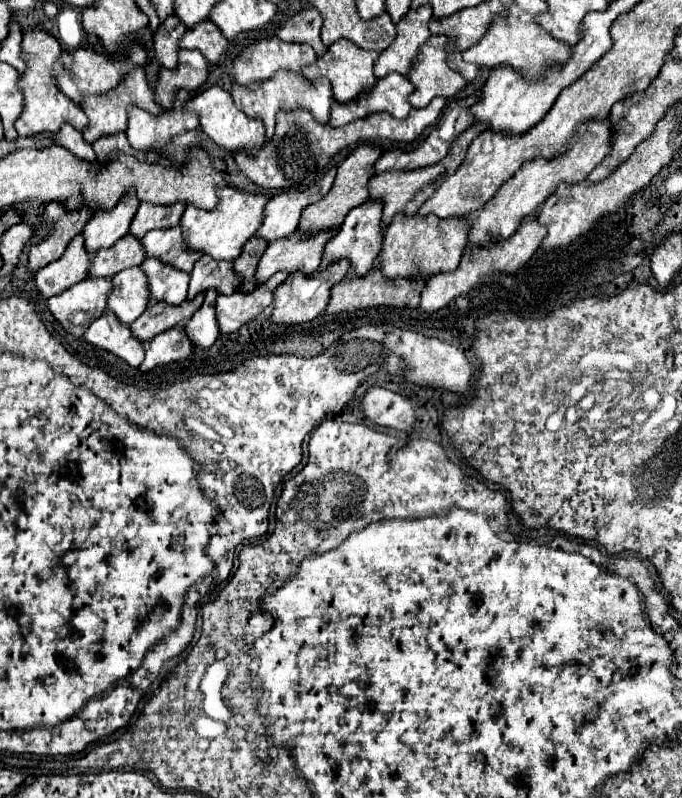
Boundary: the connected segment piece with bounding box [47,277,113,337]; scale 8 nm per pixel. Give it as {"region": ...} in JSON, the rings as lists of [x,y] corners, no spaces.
{"region":[[[83,279],[71,285],[61,295],[47,301],[55,319],[75,337],[81,337],[89,325],[101,317],[107,309],[107,297],[111,293],[111,279]]]}

